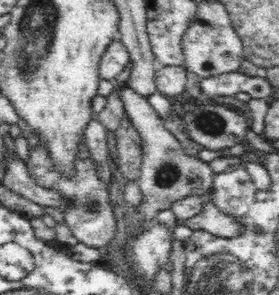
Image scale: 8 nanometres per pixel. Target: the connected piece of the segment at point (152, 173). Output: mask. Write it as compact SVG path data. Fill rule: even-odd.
M127 84L117 95L124 104L125 115L142 139L142 162L137 183L143 194L143 201L136 209L142 214L145 230L150 226L150 222L155 220L159 210L168 210L177 200L188 196L201 196L211 189L215 172L208 163L184 153L180 142L164 127L163 120L149 104L147 97L136 94Z

